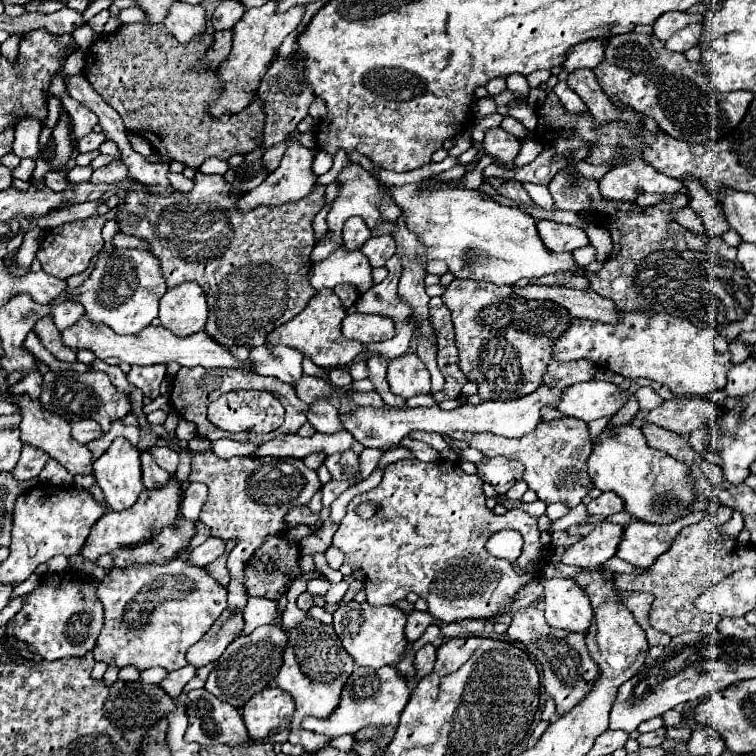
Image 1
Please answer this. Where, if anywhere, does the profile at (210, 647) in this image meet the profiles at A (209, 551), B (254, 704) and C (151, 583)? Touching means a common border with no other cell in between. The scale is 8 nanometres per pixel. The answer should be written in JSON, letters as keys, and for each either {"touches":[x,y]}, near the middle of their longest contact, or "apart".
{"A":"apart","B":"apart","C":{"touches":[203,636]}}

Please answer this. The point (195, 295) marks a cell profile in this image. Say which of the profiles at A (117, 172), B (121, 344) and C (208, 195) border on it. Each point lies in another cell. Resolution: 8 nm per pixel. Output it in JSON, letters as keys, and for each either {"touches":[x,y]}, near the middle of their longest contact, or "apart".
{"A":"apart","B":{"touches":[178,335]},"C":{"touches":[203,293]}}

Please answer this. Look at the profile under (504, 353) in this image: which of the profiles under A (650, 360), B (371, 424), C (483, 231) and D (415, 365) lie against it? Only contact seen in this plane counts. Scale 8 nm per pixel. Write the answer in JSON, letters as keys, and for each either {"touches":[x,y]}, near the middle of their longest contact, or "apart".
{"A":{"touches":[558,337]},"B":{"touches":[512,399]},"C":{"touches":[484,280]},"D":"apart"}

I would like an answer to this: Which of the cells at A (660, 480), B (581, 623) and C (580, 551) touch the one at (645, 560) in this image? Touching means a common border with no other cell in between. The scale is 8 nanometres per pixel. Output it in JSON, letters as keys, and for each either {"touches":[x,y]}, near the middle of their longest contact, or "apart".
{"A":{"touches":[660,524]},"B":"apart","C":{"touches":[620,540]}}

